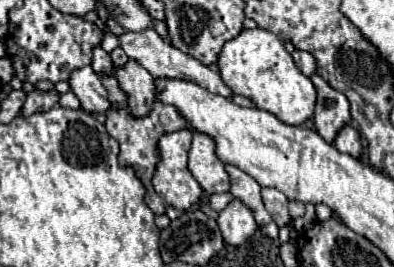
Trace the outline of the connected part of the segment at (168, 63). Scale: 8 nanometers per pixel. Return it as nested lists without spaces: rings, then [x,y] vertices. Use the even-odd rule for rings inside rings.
[[[146,29],[141,32],[125,32],[119,36],[119,39],[120,47],[124,49],[128,57],[140,61],[140,63],[150,71],[150,75],[156,77],[156,79],[158,79],[158,77],[160,77],[160,79],[186,79],[186,81],[192,81],[192,83],[196,83],[196,85],[200,85],[200,87],[204,87],[204,89],[208,89],[208,91],[212,91],[212,93],[218,93],[218,95],[222,95],[222,97],[230,97],[230,95],[232,95],[230,87],[226,87],[226,85],[222,83],[222,79],[220,79],[218,73],[210,71],[206,65],[202,65],[202,63],[196,61],[194,57],[188,57],[186,53],[174,49],[170,43],[166,43],[164,39],[160,39],[154,29]],[[160,43],[164,45],[164,53],[166,53],[166,55],[160,53],[160,51],[162,51],[162,49],[158,49]]]

